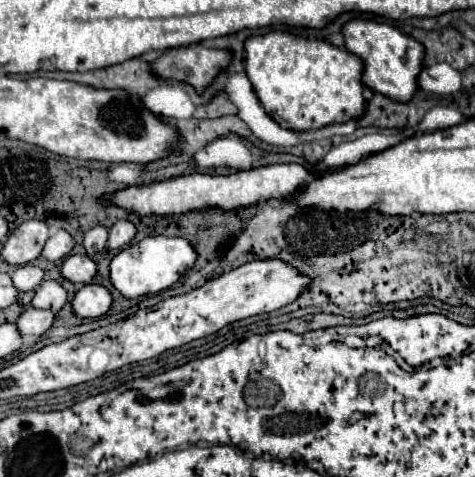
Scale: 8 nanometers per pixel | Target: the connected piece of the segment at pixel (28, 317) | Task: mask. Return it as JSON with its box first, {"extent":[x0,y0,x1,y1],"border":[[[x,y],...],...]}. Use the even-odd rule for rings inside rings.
{"extent":[17,309,53,337],"border":[[[27,309],[21,313],[21,317],[17,319],[17,329],[21,331],[21,337],[27,335],[43,335],[51,325],[53,325],[53,311],[45,311],[45,309]]]}

